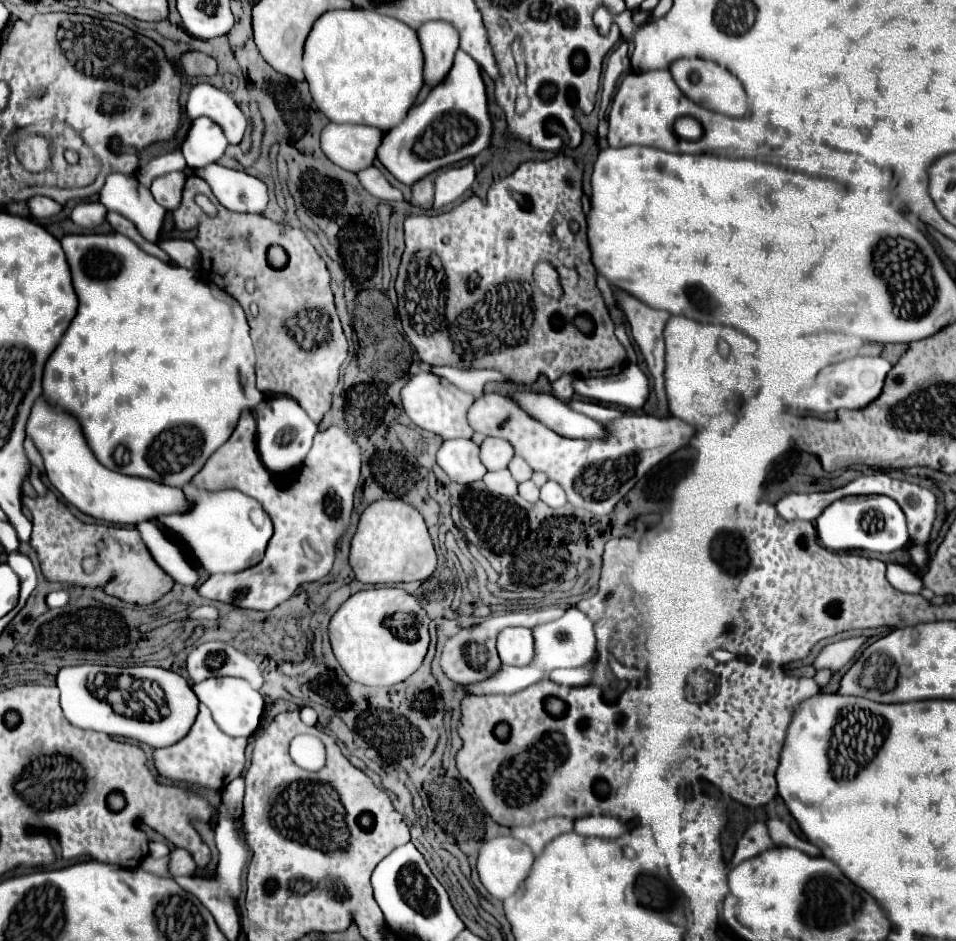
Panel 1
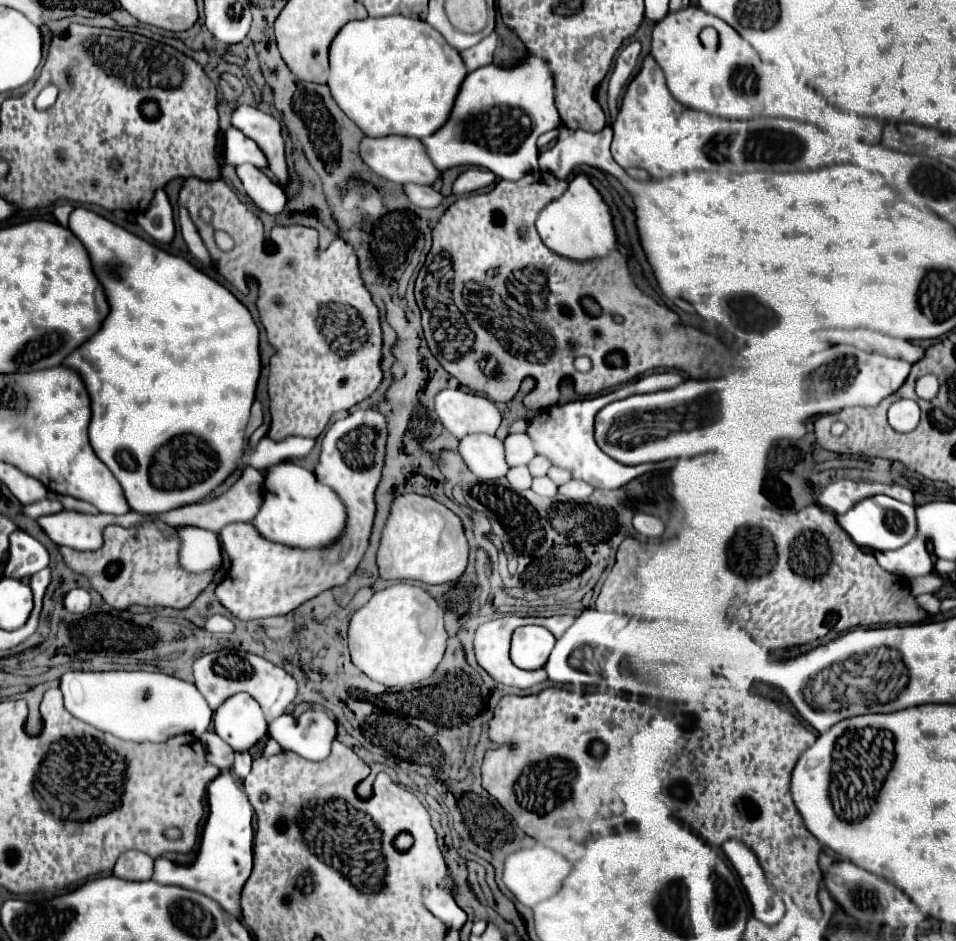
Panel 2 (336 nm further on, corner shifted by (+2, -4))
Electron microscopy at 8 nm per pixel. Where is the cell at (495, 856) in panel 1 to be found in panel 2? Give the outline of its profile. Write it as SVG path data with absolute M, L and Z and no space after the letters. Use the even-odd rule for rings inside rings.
M535 845L531 849L521 849L517 853L511 853L505 859L505 871L503 871L503 883L509 887L509 891L517 897L519 903L523 903L525 907L535 907L537 903L553 897L565 877L571 873L573 863L567 861L561 853L545 847L545 845Z

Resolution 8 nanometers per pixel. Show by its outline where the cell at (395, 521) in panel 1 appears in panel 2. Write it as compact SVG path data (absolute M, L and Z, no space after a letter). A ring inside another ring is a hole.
M401 495L391 505L381 545L377 551L379 575L383 579L409 579L427 585L457 581L469 561L469 543L461 519L443 503L425 495Z

